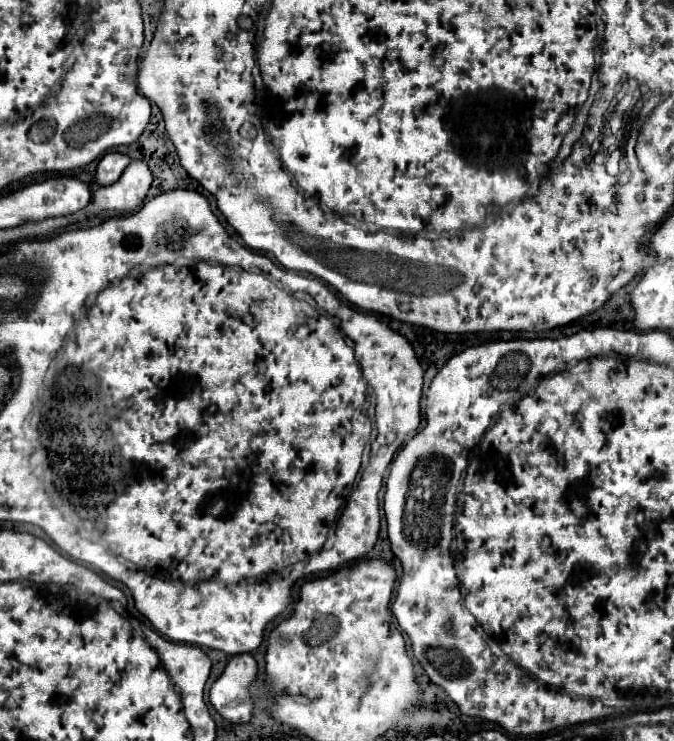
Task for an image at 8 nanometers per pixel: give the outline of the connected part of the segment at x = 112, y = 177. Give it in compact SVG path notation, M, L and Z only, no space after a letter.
M107 153L97 165L97 181L101 185L115 183L123 175L123 171L127 169L129 163L131 163L131 159L123 153Z

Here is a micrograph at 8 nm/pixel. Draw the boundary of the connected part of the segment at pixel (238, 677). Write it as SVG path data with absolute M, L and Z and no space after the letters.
M247 653L233 657L229 661L229 665L225 667L223 675L213 683L213 687L209 691L209 699L211 699L213 707L231 723L247 723L247 721L251 721L255 705L253 705L253 699L251 699L247 689L251 687L251 683L255 679L257 679L257 663L255 663L255 659L251 655L247 655Z

